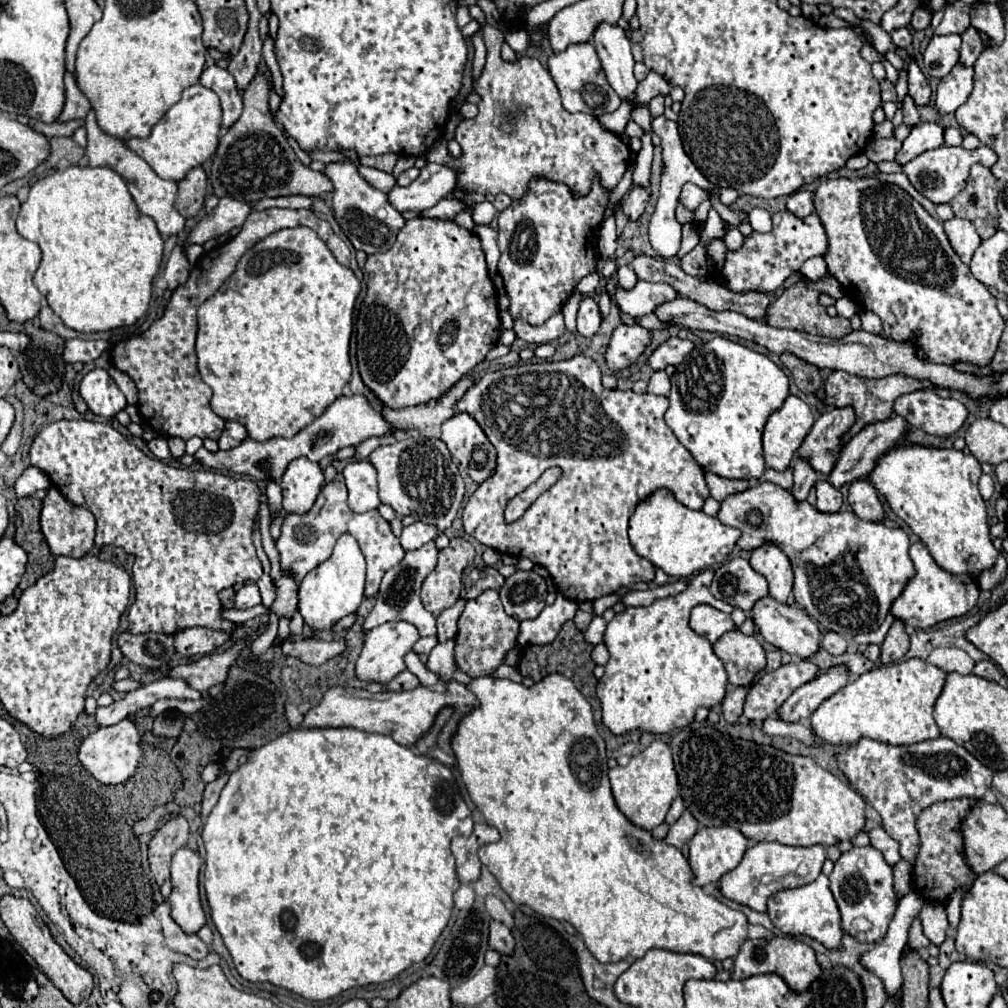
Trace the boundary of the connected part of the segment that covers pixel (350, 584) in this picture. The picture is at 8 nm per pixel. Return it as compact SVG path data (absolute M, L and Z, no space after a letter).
M341 535L337 539L337 545L333 549L333 555L317 565L313 571L309 571L303 581L299 583L297 591L297 611L303 617L303 621L317 633L323 629L333 627L339 619L345 615L351 615L357 611L357 607L363 601L363 587L365 587L365 559L357 545L357 541L351 535Z

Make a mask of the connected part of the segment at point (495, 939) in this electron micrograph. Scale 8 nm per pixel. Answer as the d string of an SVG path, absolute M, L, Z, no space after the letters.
M491 921L491 925L489 925L489 947L493 951L497 951L499 955L511 955L513 953L515 939L513 939L511 931L499 921Z

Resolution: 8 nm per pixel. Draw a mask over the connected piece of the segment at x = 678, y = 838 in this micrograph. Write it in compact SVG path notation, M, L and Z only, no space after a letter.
M683 811L683 815L677 819L677 823L671 825L671 829L665 837L665 843L681 849L685 843L689 843L689 839L695 835L695 831L697 831L695 817L689 811Z

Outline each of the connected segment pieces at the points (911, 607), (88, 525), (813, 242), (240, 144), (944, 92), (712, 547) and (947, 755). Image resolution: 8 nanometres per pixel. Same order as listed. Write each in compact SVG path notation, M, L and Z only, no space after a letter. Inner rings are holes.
M921 541L911 545L909 555L915 563L915 577L907 581L903 595L899 595L899 599L895 599L895 603L891 605L891 615L903 619L907 625L915 629L929 629L935 623L967 615L975 607L979 599L979 587L971 575L951 575L943 571L933 561L933 557Z
M49 487L47 495L43 499L43 509L41 509L41 531L45 535L45 541L55 557L67 555L67 557L83 557L93 549L93 537L95 537L95 517L83 509L71 505L57 487Z
M781 211L773 215L773 229L769 233L753 233L745 239L739 251L729 251L725 267L721 271L721 283L731 291L763 291L771 293L783 285L783 281L793 275L805 259L827 253L827 233L821 219L811 213L803 219L791 215L791 211Z
M259 69L255 79L243 91L243 113L235 125L221 137L221 147L213 157L211 167L211 185L215 187L217 197L233 197L233 199L249 199L259 201L265 197L279 195L321 195L333 191L331 179L327 175L317 173L309 167L303 167L281 127L275 125L269 111L269 81L265 73Z
M955 65L937 87L935 109L941 115L955 113L969 99L971 89L973 89L973 67Z
M655 489L635 507L629 519L629 541L633 551L663 569L669 577L691 577L703 569L721 565L735 549L739 535L739 529L723 525L717 517L681 505L667 489Z
M937 737L913 745L885 745L873 739L861 739L837 757L841 771L853 787L869 799L883 819L883 829L901 845L901 857L911 865L919 853L917 815L933 803L949 799L979 799L991 787L991 767L979 763L965 747L947 737Z

